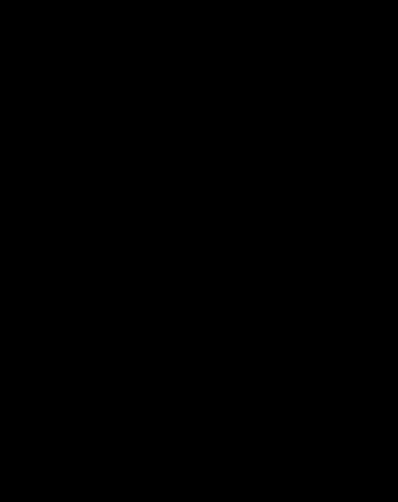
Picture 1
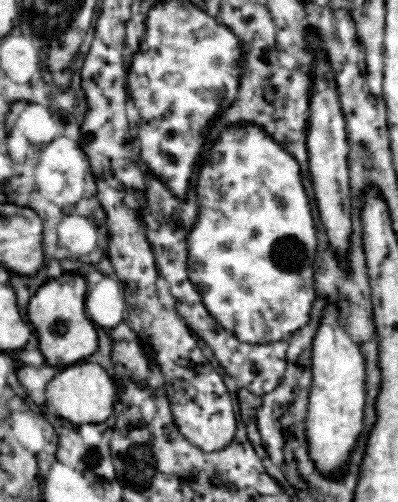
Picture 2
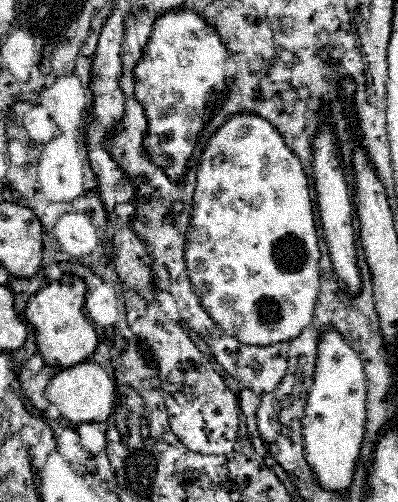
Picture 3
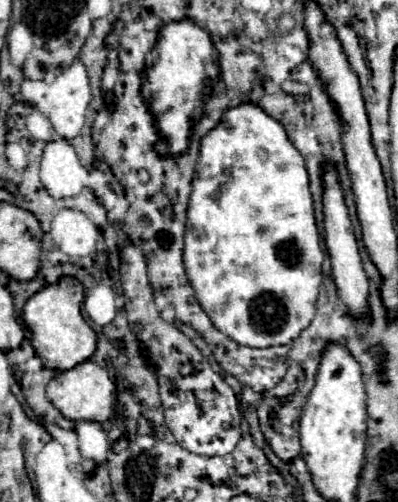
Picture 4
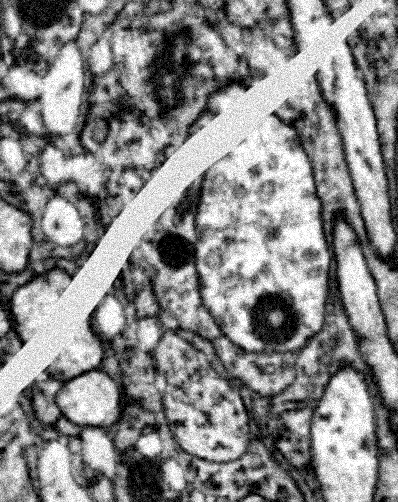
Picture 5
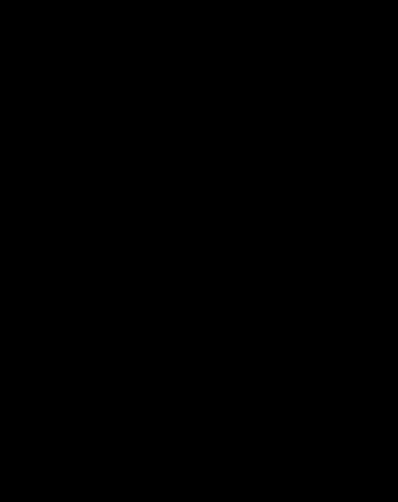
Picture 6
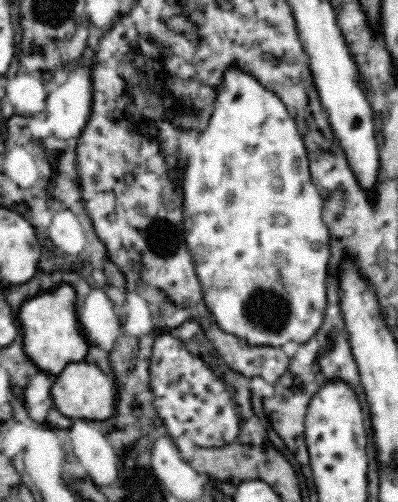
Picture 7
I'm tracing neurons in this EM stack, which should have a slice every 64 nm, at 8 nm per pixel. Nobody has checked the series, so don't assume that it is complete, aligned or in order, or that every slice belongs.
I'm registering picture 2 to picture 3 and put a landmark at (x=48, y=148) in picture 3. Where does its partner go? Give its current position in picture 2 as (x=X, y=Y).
(x=48, y=148)

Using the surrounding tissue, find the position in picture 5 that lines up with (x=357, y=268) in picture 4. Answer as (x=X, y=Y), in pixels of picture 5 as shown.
(x=361, y=271)

